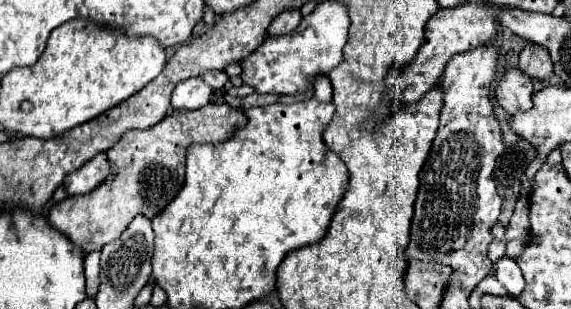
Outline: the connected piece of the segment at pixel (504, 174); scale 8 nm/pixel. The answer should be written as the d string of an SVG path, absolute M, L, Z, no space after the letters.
M519 141L519 143L507 147L505 153L497 161L493 177L499 187L499 195L503 199L503 211L499 217L499 223L503 227L509 225L515 201L521 193L521 177L523 177L527 165L535 157L537 157L537 149L533 149L533 145L529 145L529 141Z

